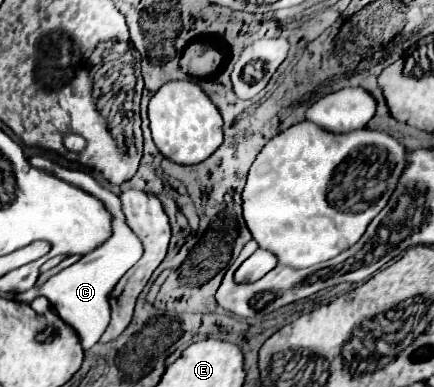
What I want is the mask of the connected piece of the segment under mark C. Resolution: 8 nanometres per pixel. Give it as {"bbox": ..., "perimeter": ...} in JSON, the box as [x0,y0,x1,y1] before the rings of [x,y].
{"bbox":[16,155,144,349],"perimeter":[[[42,155],[32,157],[30,163],[32,163],[32,167],[38,167],[38,169],[42,169],[46,173],[54,173],[58,179],[62,179],[62,181],[66,181],[70,185],[76,185],[78,189],[94,195],[96,199],[100,199],[104,203],[104,207],[108,207],[108,211],[112,215],[112,235],[100,247],[96,247],[94,251],[82,255],[74,265],[70,265],[70,267],[62,269],[60,273],[52,275],[42,285],[34,285],[32,289],[16,295],[16,299],[18,301],[24,301],[24,303],[30,303],[34,297],[44,295],[54,305],[56,313],[68,325],[72,325],[76,329],[76,333],[80,335],[82,347],[84,349],[90,349],[92,345],[98,343],[98,339],[102,337],[102,333],[108,327],[108,321],[110,321],[110,301],[108,301],[108,295],[112,293],[112,289],[116,287],[116,283],[122,279],[122,275],[140,261],[140,257],[144,253],[142,251],[142,243],[136,237],[136,233],[126,225],[124,213],[120,209],[120,199],[114,193],[110,193],[108,189],[104,189],[90,175],[86,175],[82,171],[72,171],[72,169],[60,167],[58,163],[50,161],[48,157],[42,157]]]}

